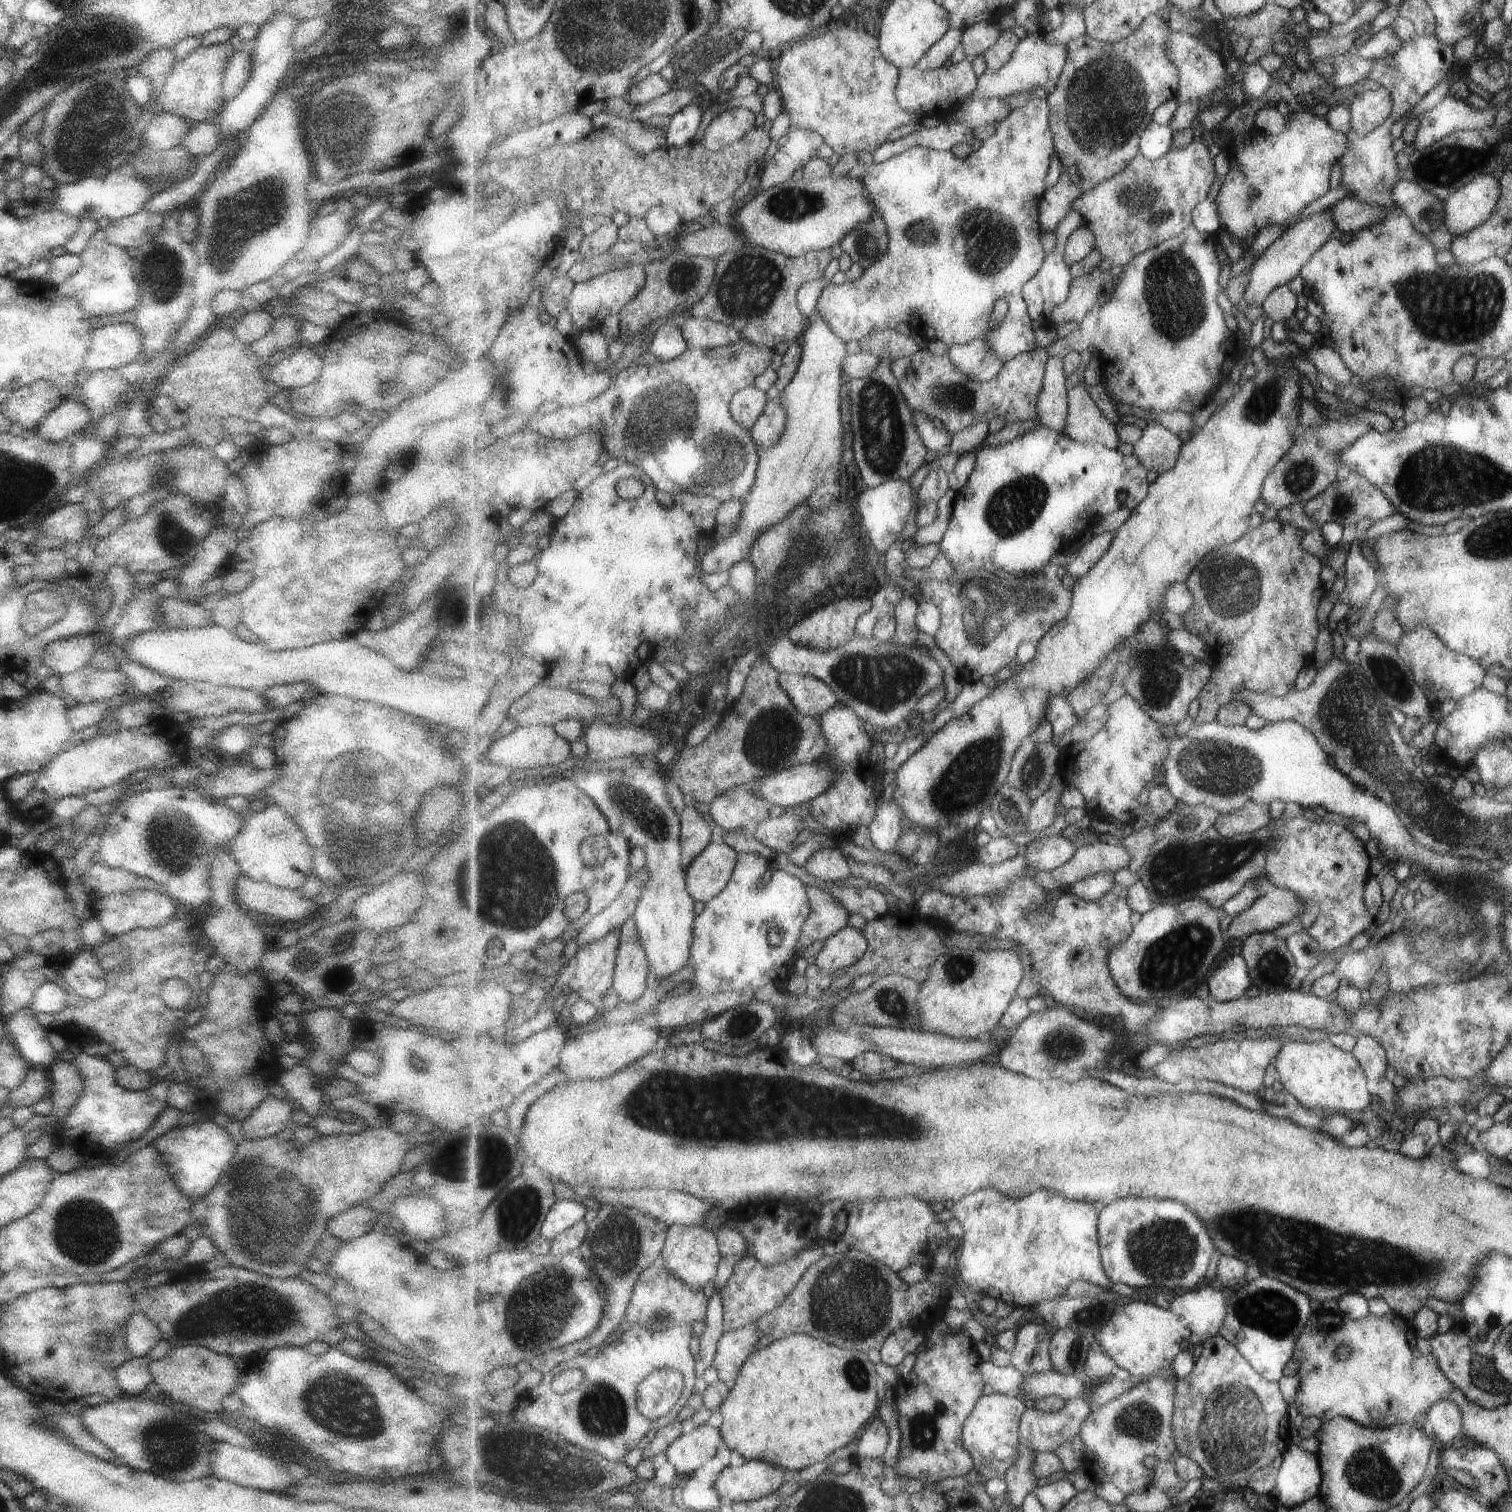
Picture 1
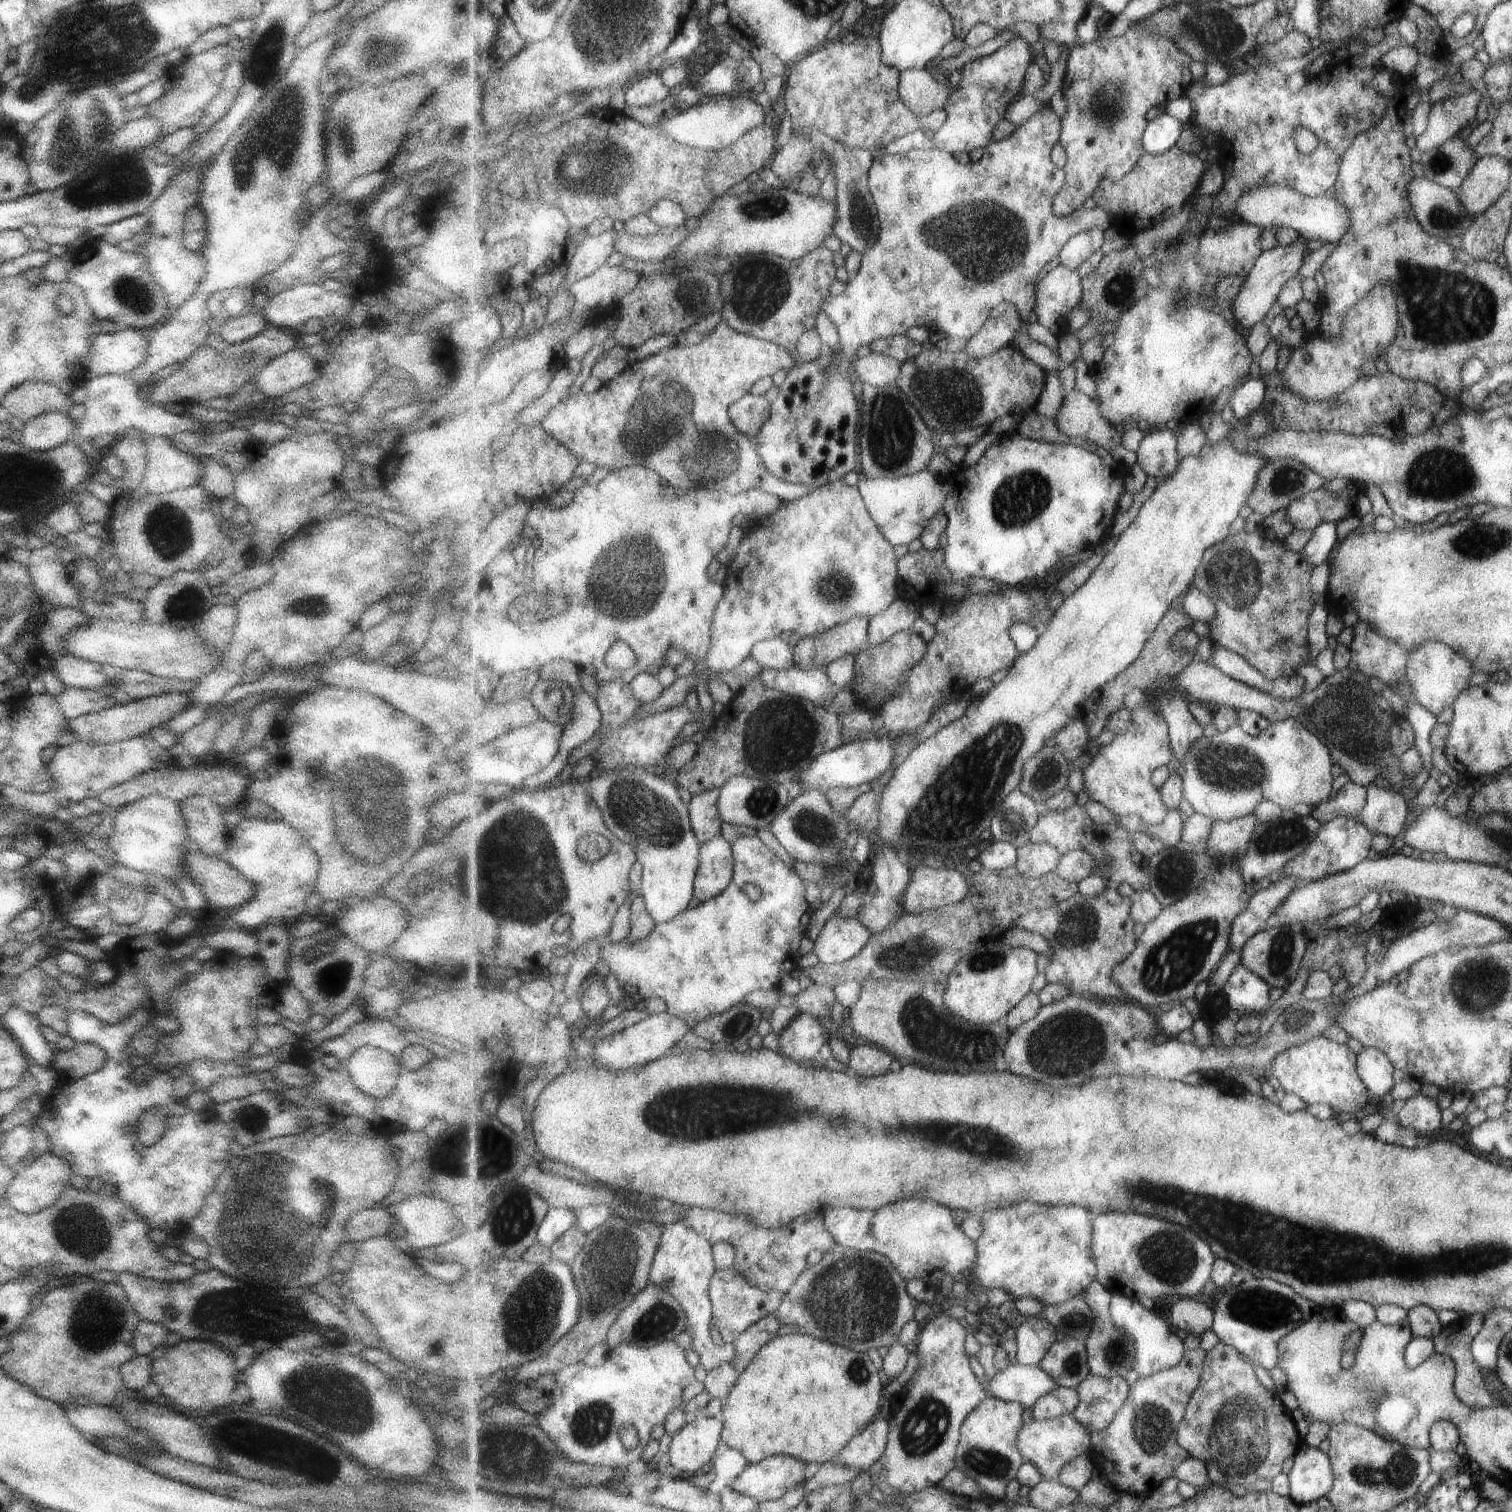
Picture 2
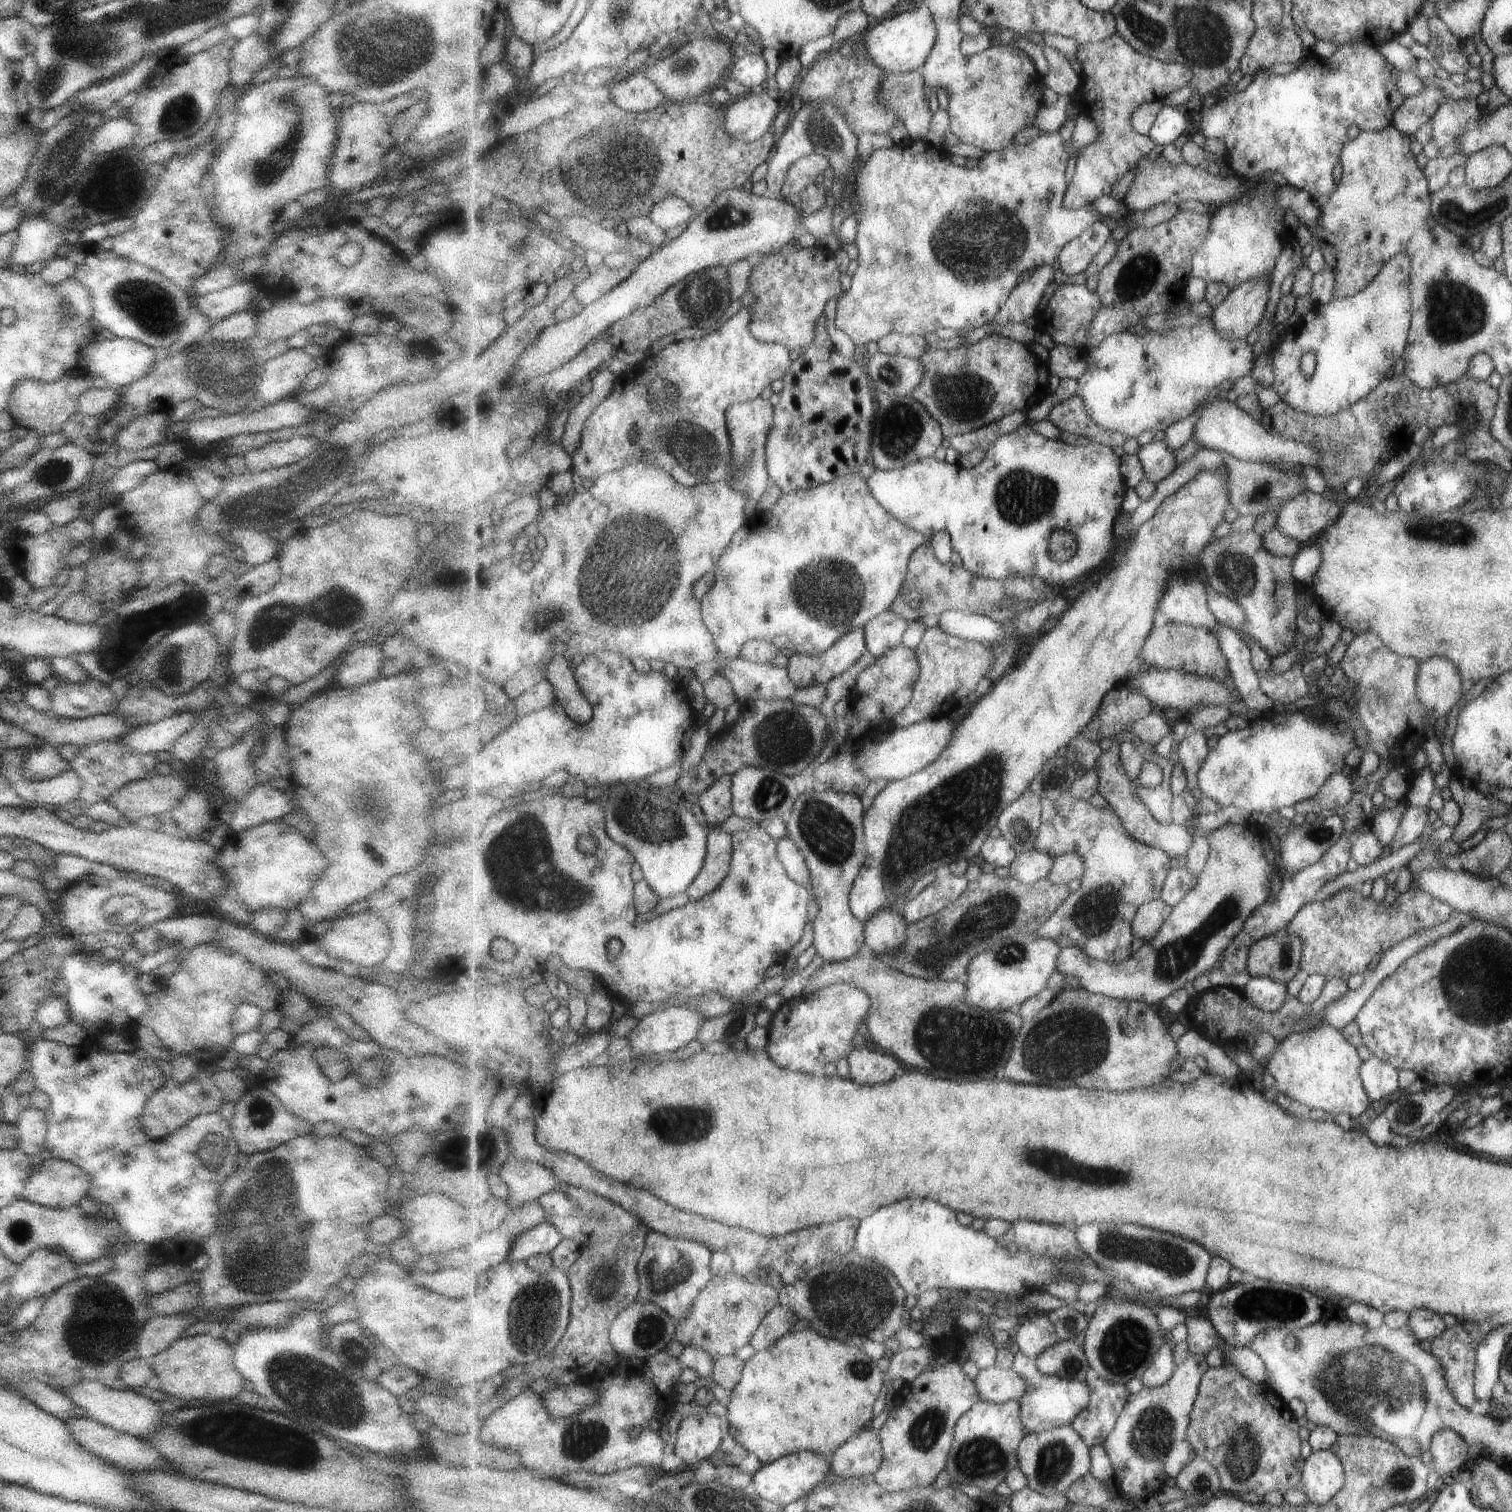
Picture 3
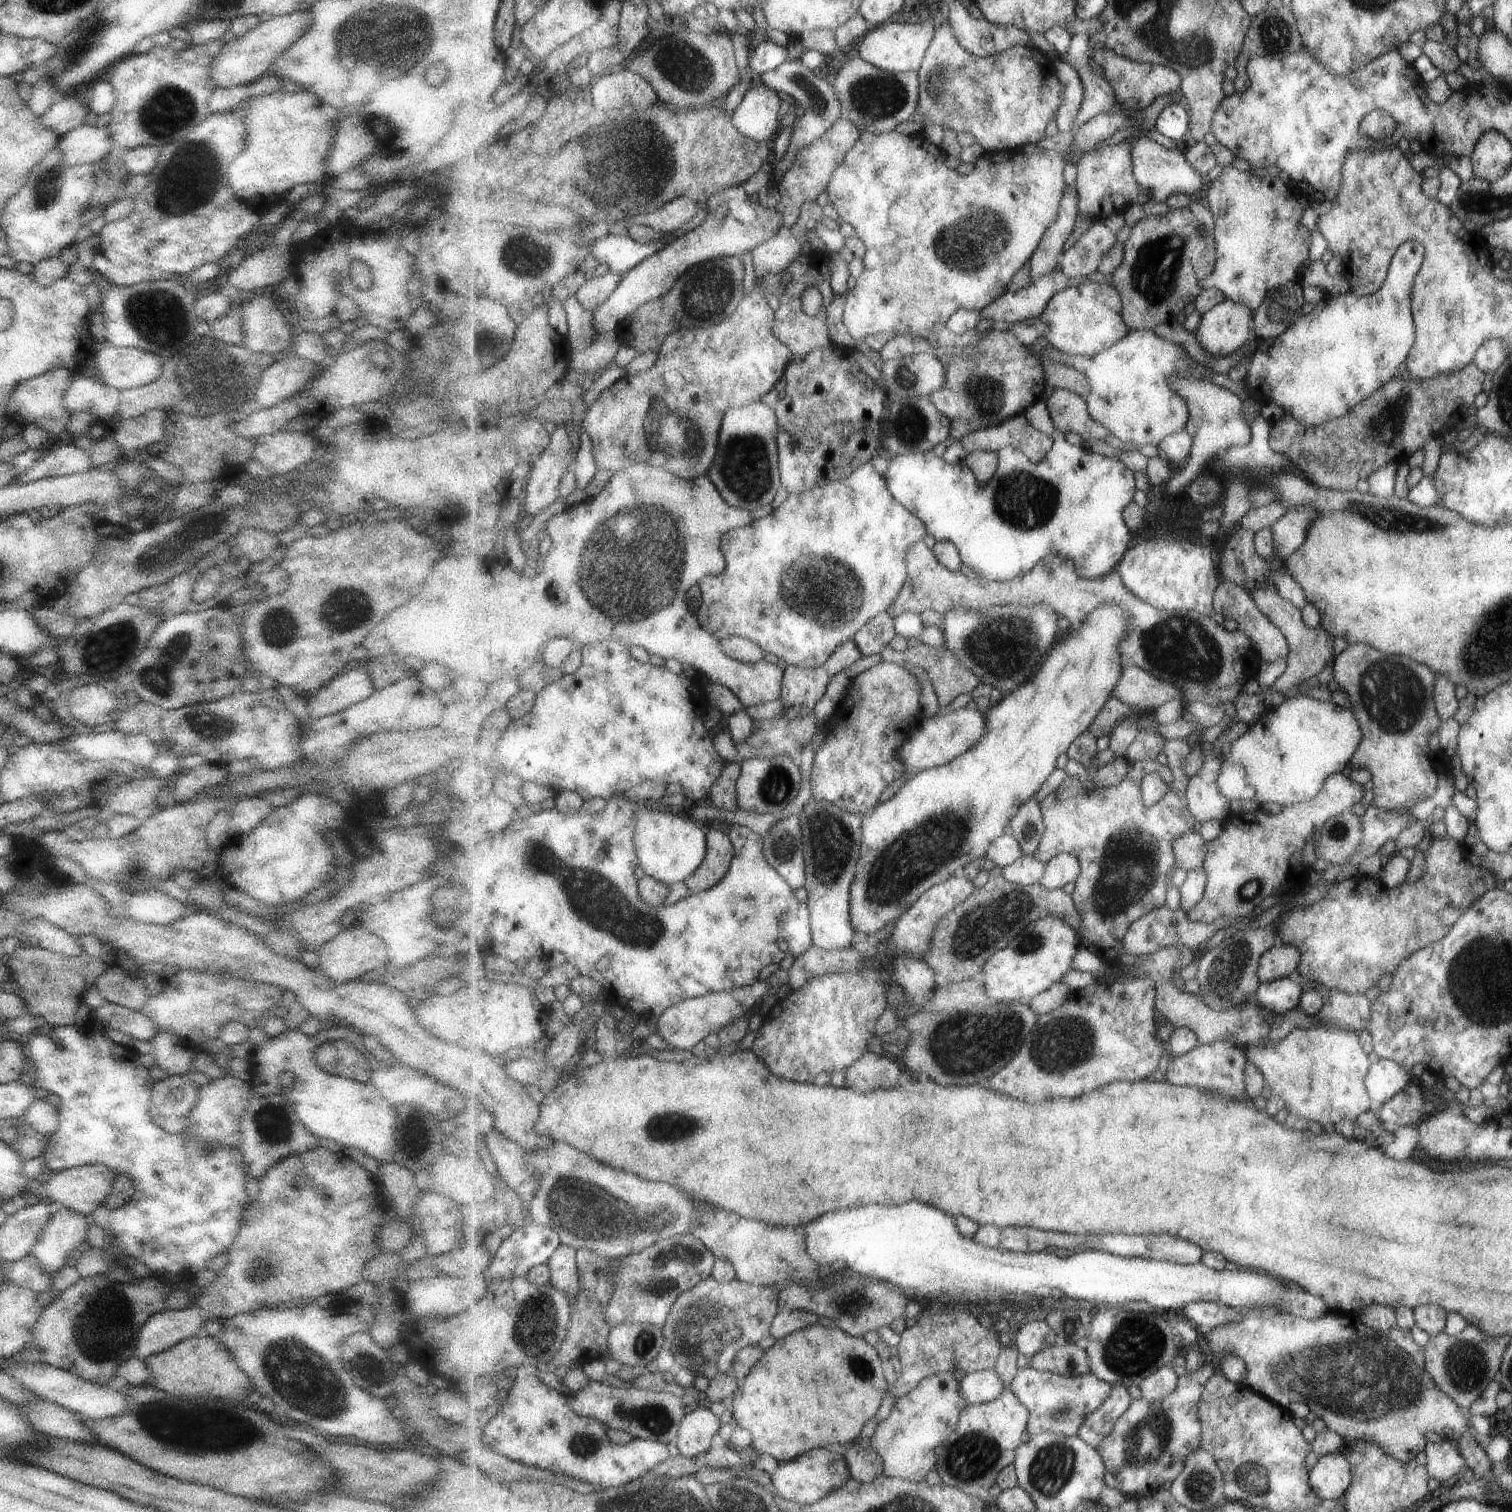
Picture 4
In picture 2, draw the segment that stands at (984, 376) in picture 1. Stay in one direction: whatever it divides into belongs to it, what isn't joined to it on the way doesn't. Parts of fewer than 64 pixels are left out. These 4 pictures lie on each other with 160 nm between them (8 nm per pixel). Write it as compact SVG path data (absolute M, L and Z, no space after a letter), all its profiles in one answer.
M1007 301L1001 302L993 308L985 327L967 341L962 351L979 360L987 358L1012 344L1021 324L1023 324L1023 318L1021 318L1021 312L1017 312L1017 306Z

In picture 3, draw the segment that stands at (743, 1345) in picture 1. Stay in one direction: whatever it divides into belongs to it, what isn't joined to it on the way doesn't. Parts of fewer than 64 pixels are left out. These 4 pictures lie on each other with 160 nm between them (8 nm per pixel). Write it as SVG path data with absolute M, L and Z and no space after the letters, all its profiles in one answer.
M778 1305L772 1312L769 1312L768 1316L765 1316L765 1320L761 1322L761 1327L757 1328L757 1331L748 1345L753 1346L758 1352L767 1348L770 1348L785 1336L790 1334L793 1330L793 1326L799 1322L797 1314L794 1314L789 1308Z

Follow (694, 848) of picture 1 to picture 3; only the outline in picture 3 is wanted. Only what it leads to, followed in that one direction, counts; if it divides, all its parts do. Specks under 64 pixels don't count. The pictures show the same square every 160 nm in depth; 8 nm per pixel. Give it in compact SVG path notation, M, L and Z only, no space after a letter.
M723 776L697 798L705 821L714 829L718 829L718 824L734 814L731 788L732 776Z

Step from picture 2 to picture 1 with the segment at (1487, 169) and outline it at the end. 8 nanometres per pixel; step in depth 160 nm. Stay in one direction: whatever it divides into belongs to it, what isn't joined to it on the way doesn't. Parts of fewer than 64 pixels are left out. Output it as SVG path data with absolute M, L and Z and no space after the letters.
M1477 173L1442 200L1443 229L1452 236L1481 224L1500 197L1500 181L1491 173Z

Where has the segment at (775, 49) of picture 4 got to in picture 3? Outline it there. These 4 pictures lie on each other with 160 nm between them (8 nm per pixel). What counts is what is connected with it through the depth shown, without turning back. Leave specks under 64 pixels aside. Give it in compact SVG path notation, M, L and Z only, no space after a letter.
M748 53L743 55L737 62L731 64L731 76L729 81L734 80L744 86L748 92L760 90L761 82L765 82L769 74L769 64L760 54Z

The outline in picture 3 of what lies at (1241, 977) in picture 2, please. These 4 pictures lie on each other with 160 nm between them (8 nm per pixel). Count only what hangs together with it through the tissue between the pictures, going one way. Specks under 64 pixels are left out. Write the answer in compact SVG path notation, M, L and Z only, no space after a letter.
M1251 976L1251 980L1238 991L1245 1000L1249 1000L1253 1006L1261 1008L1263 1012L1278 1012L1289 999L1287 984L1267 976Z

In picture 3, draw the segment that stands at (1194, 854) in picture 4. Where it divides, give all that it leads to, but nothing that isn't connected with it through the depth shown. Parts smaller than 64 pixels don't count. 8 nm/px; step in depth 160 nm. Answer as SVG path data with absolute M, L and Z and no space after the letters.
M1117 741L1104 752L1099 762L1093 766L1093 770L1099 774L1099 788L1097 788L1099 794L1105 798L1111 810L1119 816L1123 828L1131 833L1133 838L1151 847L1159 848L1171 857L1182 861L1188 856L1188 851L1191 850L1191 844L1193 844L1191 828L1173 823L1164 824L1155 820L1137 795L1138 783L1129 778L1123 770L1121 762L1119 762L1119 754L1121 753L1119 748L1121 748L1121 743Z

